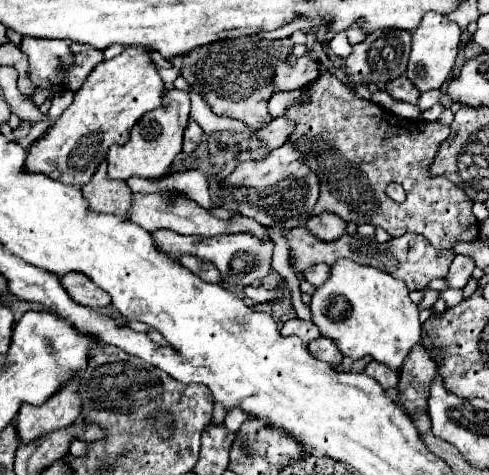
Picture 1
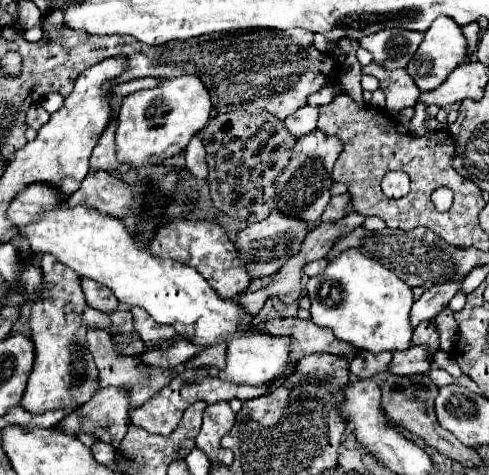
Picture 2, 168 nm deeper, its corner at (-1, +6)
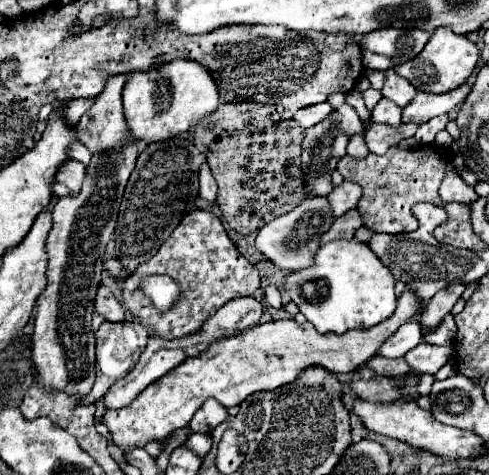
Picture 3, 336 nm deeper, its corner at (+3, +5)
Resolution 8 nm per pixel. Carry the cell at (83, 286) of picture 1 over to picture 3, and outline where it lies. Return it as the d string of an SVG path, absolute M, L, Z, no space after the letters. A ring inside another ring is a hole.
M103 285L99 287L99 295L95 299L95 311L101 313L107 321L113 321L113 323L125 321L125 309L121 307L121 303L113 295L113 291Z

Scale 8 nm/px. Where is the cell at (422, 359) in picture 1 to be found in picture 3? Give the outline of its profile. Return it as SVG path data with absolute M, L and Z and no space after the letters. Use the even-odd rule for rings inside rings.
M453 285L453 287L445 287L445 291L439 291L425 307L425 311L421 313L421 327L423 329L435 329L443 317L453 309L453 305L457 303L457 299L461 297L461 293L467 289L467 285Z

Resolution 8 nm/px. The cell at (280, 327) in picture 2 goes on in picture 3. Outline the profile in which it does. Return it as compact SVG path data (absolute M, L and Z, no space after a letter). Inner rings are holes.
M405 287L401 297L397 299L397 309L395 313L385 319L385 323L379 323L377 327L369 329L369 331L349 331L345 335L321 335L317 333L317 329L311 323L295 323L291 321L273 321L273 323L263 323L263 325L255 325L235 337L229 339L221 339L209 345L209 351L203 351L201 355L189 357L185 359L185 363L177 365L173 371L169 371L169 375L165 373L161 379L157 379L157 383L151 383L145 391L141 391L141 395L137 395L127 407L121 409L105 409L101 423L107 425L109 433L111 433L111 441L121 447L123 451L127 449L135 449L135 447L145 447L149 441L163 441L165 437L169 437L175 429L187 427L191 417L195 415L195 411L209 399L217 399L223 407L233 407L245 401L245 397L249 397L251 393L257 391L273 391L281 385L293 383L299 373L307 367L323 367L329 373L351 373L355 369L359 369L363 363L367 363L377 349L381 347L381 343L385 339L389 339L405 321L411 321L417 317L417 311L421 309L421 299L417 297L413 287Z

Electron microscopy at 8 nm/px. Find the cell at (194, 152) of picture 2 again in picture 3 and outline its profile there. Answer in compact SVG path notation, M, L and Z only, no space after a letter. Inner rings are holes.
M201 167L201 177L199 177L199 195L211 203L215 203L217 197L217 183L211 175L209 167Z

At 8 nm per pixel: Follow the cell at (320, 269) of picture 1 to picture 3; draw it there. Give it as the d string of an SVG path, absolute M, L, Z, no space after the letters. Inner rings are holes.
M309 197L305 199L301 205L297 205L293 211L281 215L279 219L275 219L273 223L267 223L265 227L261 227L261 231L257 231L257 239L255 245L257 249L267 255L279 269L285 271L297 271L303 267L309 267L309 263L313 263L313 255L319 247L321 235L325 231L329 231L331 223L335 221L333 217L333 209L329 205L327 197Z

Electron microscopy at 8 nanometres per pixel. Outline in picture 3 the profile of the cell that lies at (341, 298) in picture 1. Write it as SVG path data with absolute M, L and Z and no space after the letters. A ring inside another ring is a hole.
M357 239L321 245L313 257L313 265L289 273L283 287L319 333L343 335L351 329L369 329L391 317L397 301L393 293L395 277L369 245Z

